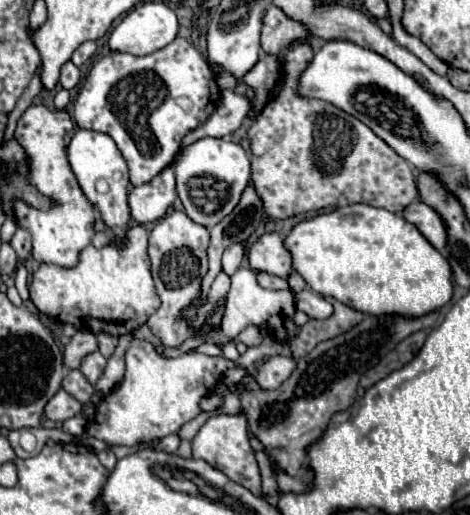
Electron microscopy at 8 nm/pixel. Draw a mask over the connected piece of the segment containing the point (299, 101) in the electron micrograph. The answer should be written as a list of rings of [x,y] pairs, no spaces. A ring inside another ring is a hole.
[[[293,44],[285,54],[285,74],[279,86],[275,88],[273,98],[261,110],[261,114],[253,120],[249,128],[249,142],[251,142],[251,180],[255,182],[257,194],[265,204],[265,212],[273,218],[289,218],[293,214],[303,212],[317,212],[325,206],[347,206],[355,202],[363,202],[369,206],[385,208],[389,212],[401,214],[405,206],[417,200],[415,188],[415,174],[411,162],[399,158],[391,146],[387,146],[371,128],[367,128],[357,118],[345,114],[343,110],[335,108],[333,104],[301,98],[297,96],[297,80],[303,68],[313,58],[313,50],[309,44]]]

